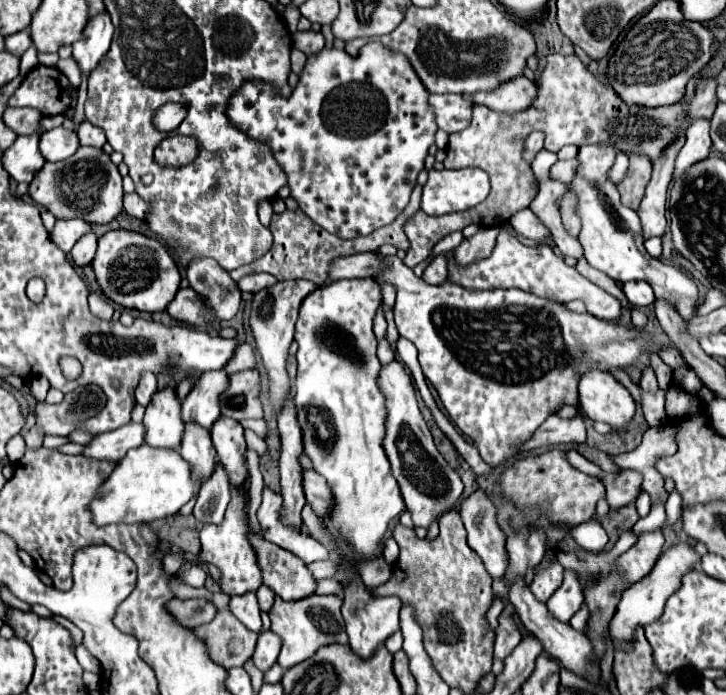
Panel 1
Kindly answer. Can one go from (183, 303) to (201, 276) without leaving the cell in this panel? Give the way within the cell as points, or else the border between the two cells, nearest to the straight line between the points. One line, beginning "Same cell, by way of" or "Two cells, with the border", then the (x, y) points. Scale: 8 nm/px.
Two cells, with the border (191, 286), (207, 302), (207, 305), (210, 308), (212, 308), (212, 310), (214, 310), (217, 319)

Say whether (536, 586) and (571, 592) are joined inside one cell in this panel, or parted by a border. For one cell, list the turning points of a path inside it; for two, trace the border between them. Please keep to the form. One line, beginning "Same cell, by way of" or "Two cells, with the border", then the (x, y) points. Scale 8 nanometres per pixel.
Two cells, with the border (546, 602), (547, 599), (550, 599), (551, 595), (554, 595), (554, 592), (561, 586), (561, 583), (564, 579), (564, 569)

